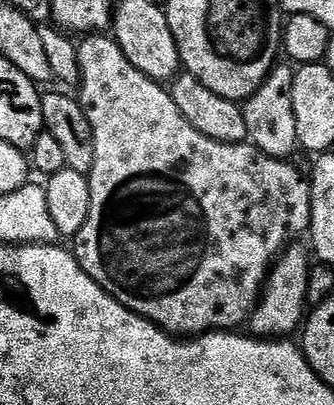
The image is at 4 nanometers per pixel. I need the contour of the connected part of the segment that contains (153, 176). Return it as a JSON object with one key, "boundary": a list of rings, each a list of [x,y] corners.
{"boundary":[[[95,32],[83,37],[77,43],[78,63],[80,64],[80,101],[82,111],[88,116],[88,124],[94,137],[94,163],[89,172],[90,191],[92,192],[92,208],[88,208],[88,220],[84,220],[84,228],[72,239],[74,259],[84,268],[88,276],[104,292],[108,292],[124,308],[144,316],[154,322],[168,334],[175,336],[197,336],[211,332],[230,332],[249,319],[263,289],[264,283],[272,269],[272,263],[279,257],[280,251],[287,244],[298,240],[307,233],[310,224],[310,183],[293,166],[293,161],[284,158],[273,158],[260,152],[255,146],[246,142],[224,144],[196,132],[184,116],[180,116],[180,108],[172,100],[169,89],[161,82],[144,76],[140,68],[136,68],[124,56],[113,37],[102,32]]]}

